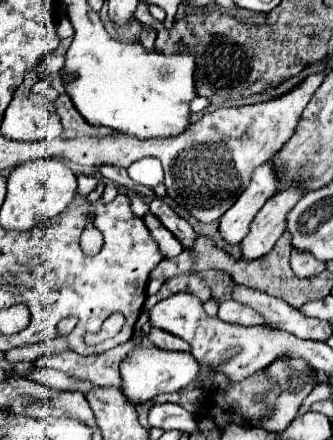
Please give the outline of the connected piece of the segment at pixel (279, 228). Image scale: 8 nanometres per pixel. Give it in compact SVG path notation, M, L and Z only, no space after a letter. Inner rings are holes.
M285 187L285 191L275 193L265 207L257 213L257 219L251 223L247 237L241 241L243 245L243 259L257 259L267 255L275 241L285 233L285 215L297 205L305 191L301 187Z

